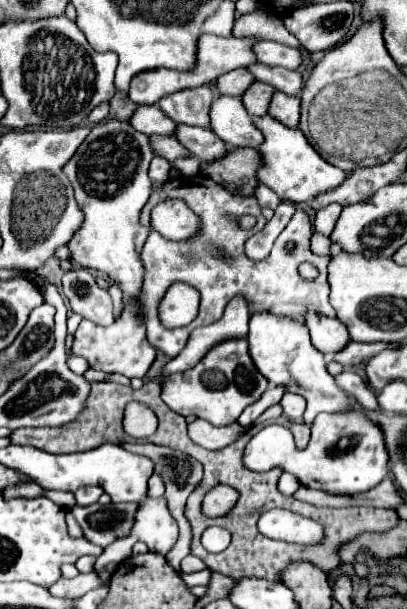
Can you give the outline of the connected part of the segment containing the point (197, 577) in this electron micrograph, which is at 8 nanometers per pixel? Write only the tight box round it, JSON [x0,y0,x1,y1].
[179,570,211,586]

